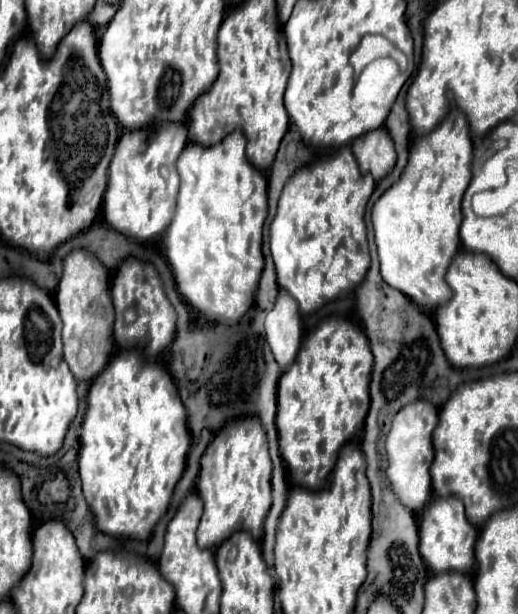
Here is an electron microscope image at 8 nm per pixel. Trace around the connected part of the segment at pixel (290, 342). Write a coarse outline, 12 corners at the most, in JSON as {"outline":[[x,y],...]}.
{"outline":[[280,289],[266,339],[284,371],[302,343],[296,299]]}

